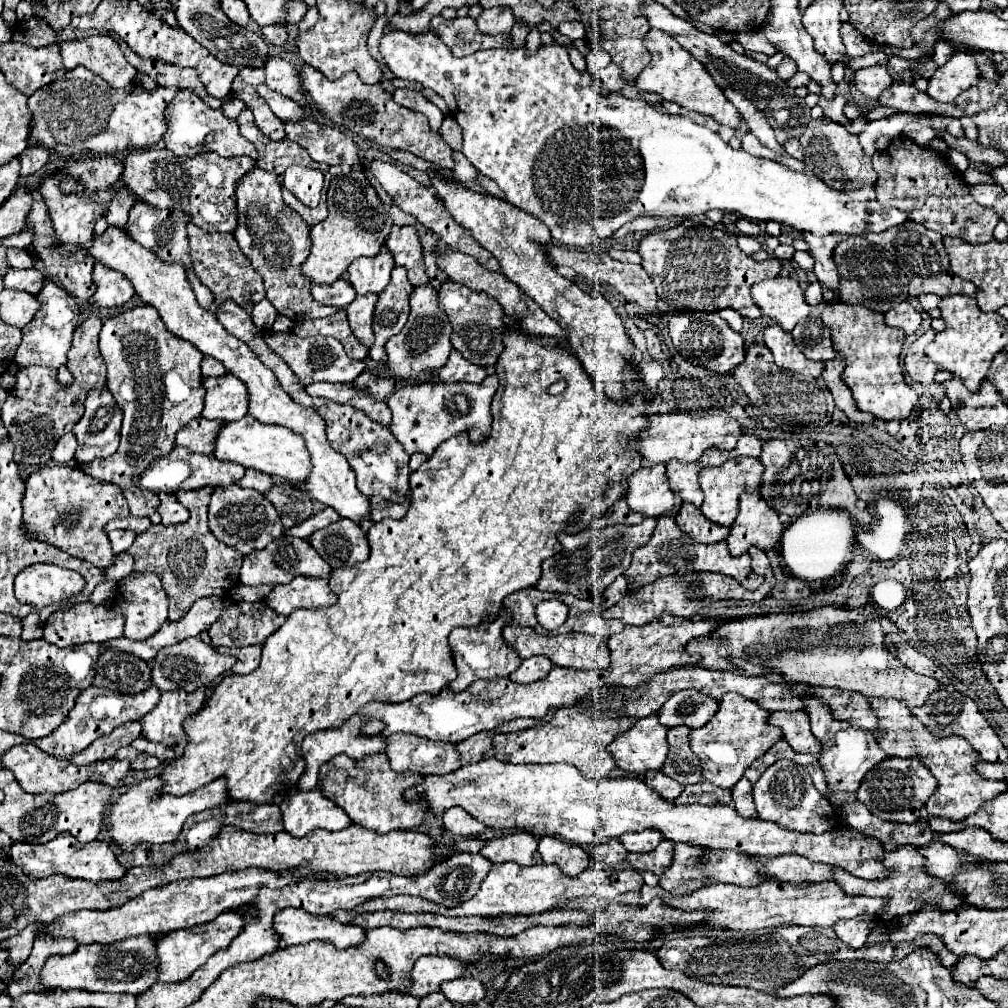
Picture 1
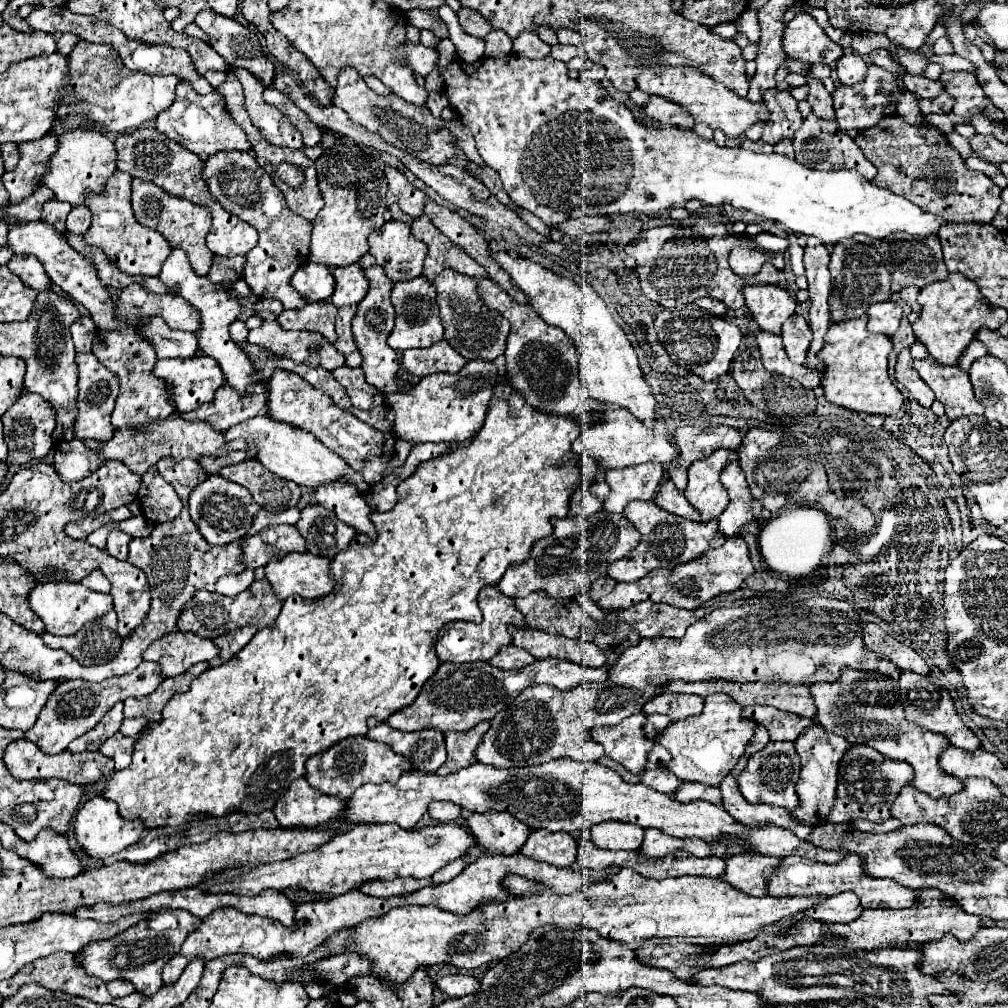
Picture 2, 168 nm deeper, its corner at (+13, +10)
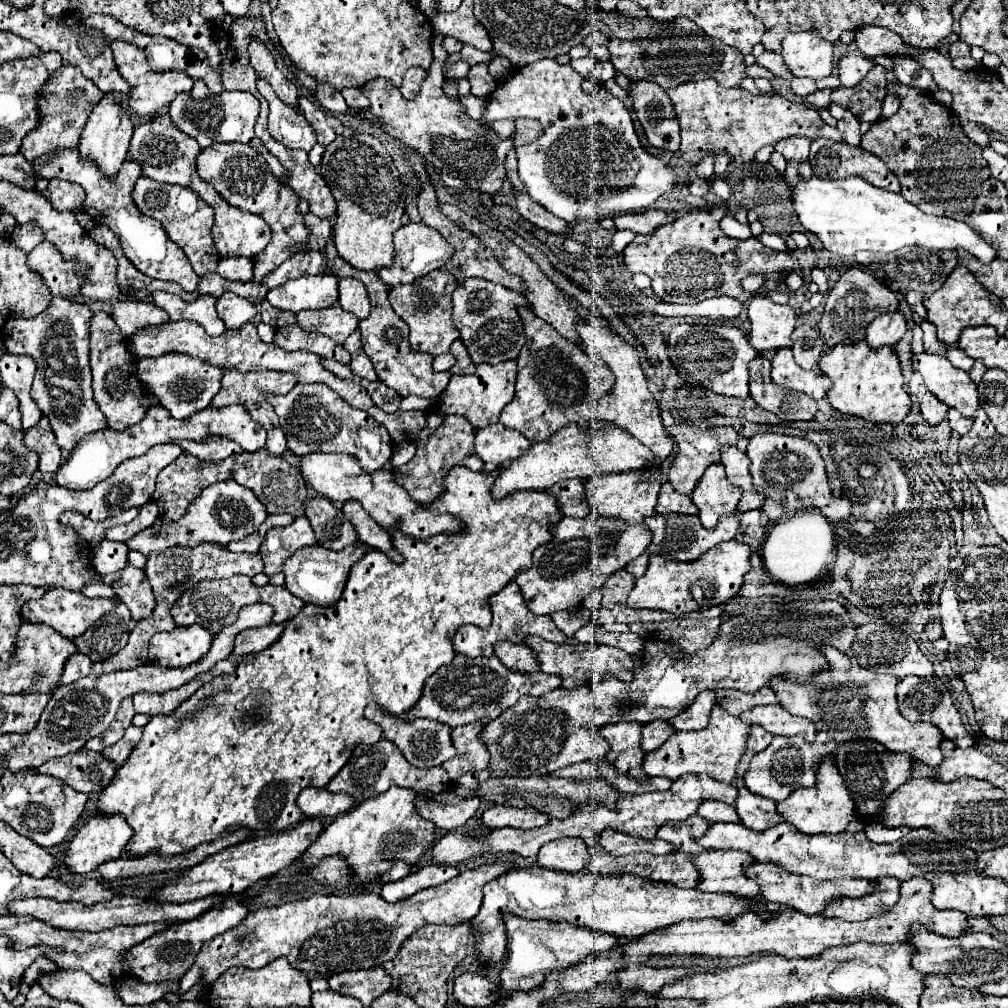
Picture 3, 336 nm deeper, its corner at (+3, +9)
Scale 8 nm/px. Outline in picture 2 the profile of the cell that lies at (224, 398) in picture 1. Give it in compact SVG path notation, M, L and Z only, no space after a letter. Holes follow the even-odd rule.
M208 356L158 360L154 372L172 386L172 398L176 396L178 412L190 412L204 402L212 402L216 388L224 386L218 362Z

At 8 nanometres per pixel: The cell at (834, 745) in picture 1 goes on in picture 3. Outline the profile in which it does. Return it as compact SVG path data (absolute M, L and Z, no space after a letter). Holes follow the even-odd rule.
M826 757L824 763L818 769L818 783L810 789L796 789L786 801L778 801L776 803L778 813L792 825L796 825L800 831L808 833L808 835L816 835L816 833L842 833L846 829L846 825L856 817L854 815L854 799L850 797L838 767L834 765L832 757Z

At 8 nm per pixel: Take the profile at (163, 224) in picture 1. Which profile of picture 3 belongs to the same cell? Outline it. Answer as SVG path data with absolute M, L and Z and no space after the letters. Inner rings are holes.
M142 175L134 185L132 201L144 215L158 219L164 225L170 239L174 239L184 249L188 261L192 263L192 267L198 275L216 271L220 255L214 249L212 235L210 235L210 229L214 223L214 211L210 209L210 205L206 205L202 201L202 197L198 197L196 191L192 191L188 187L172 185L172 183L158 183L158 181Z

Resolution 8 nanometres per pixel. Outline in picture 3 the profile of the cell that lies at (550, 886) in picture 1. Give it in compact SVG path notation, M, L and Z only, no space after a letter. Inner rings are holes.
M506 863L482 865L474 871L464 871L458 877L424 891L414 897L388 903L376 893L350 895L320 895L296 899L280 907L264 907L252 911L236 929L230 929L212 941L204 943L194 965L180 979L180 993L186 993L196 983L212 985L230 967L258 969L278 957L286 957L294 969L304 973L342 973L358 971L392 961L402 943L422 925L462 925L478 915L482 905L482 887L506 873Z

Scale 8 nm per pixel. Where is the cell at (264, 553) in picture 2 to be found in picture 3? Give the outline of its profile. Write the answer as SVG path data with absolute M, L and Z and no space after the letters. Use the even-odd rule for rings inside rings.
M304 515L296 517L294 523L288 527L272 529L260 547L260 555L264 561L264 573L268 577L280 573L284 561L290 555L294 555L300 547L314 545L314 543L316 543L316 537L314 537L312 525Z

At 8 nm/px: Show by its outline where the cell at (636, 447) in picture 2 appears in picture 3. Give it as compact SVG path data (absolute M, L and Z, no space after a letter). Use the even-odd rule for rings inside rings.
M570 423L556 431L548 441L534 443L522 457L502 465L490 493L494 499L504 499L516 491L542 491L566 479L590 479L598 475L634 471L652 459L654 455L648 447L638 443L630 433L616 425L596 423L594 431L584 435L576 423Z

